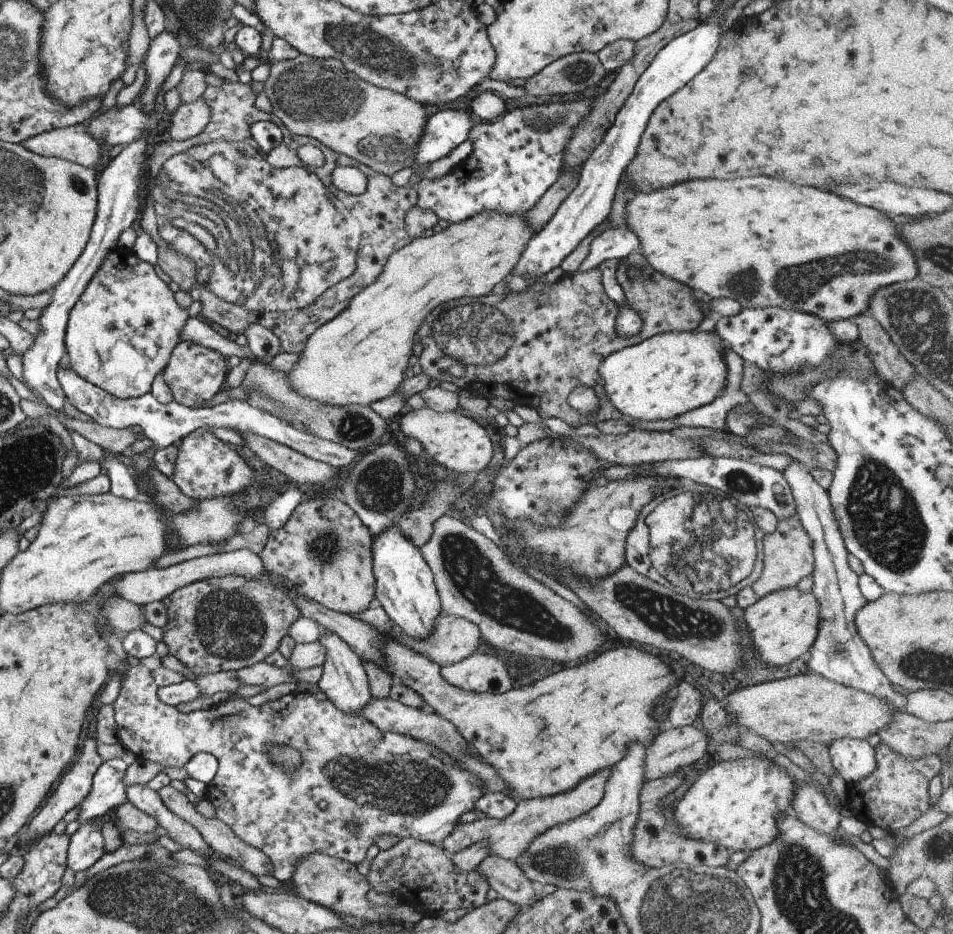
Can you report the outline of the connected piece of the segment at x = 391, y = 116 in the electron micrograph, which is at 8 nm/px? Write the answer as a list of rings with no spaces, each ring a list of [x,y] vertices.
[[[299,53],[296,58],[290,60],[271,62],[267,59],[267,62],[270,65],[270,75],[263,92],[272,104],[273,113],[292,134],[305,141],[314,138],[334,152],[369,166],[374,172],[384,176],[391,177],[404,168],[417,168],[418,142],[428,122],[424,104],[418,104],[416,100],[390,88],[378,88],[358,78],[357,74],[346,70],[346,66],[338,59],[317,59]]]

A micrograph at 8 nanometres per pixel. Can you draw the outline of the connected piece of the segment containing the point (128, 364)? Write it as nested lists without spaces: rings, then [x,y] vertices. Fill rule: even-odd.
[[[118,246],[106,254],[102,266],[70,311],[65,338],[68,366],[80,378],[120,400],[138,398],[151,390],[154,378],[168,366],[172,350],[182,342],[180,332],[190,318],[188,310],[177,304],[168,284],[158,277],[153,265],[136,258],[133,268],[126,262],[128,254],[128,250]]]

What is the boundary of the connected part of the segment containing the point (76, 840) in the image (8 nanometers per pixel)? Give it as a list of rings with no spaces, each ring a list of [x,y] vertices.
[[[90,819],[70,837],[66,864],[77,874],[96,864],[104,853],[102,831],[98,828],[96,820]]]

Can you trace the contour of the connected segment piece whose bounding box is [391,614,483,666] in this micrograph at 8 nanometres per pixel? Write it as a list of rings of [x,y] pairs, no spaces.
[[[441,614],[434,622],[434,630],[428,638],[412,638],[393,625],[392,634],[396,640],[416,650],[441,666],[460,662],[472,656],[483,641],[481,630],[466,618]]]

